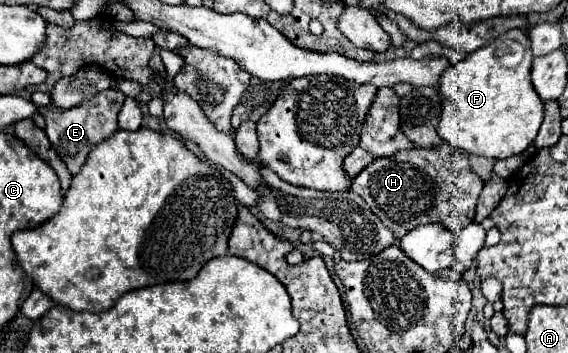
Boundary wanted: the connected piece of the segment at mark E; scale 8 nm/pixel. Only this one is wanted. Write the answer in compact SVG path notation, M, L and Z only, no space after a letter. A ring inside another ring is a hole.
M104 90L100 92L96 98L92 98L90 102L86 104L80 104L76 108L70 108L70 110L54 110L48 106L44 110L40 110L40 114L46 116L46 134L54 146L54 150L58 152L58 156L64 160L64 164L68 166L70 174L78 174L82 164L86 162L88 158L88 152L98 144L102 142L104 138L112 136L116 130L118 130L118 112L124 104L124 94L120 90Z

